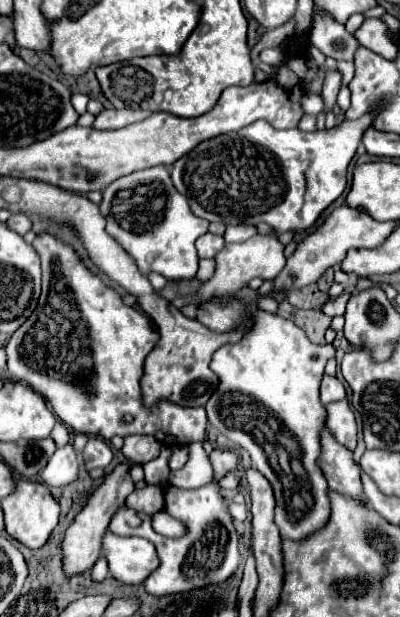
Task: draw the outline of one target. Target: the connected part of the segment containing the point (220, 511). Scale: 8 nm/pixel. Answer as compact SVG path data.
M215 449L211 453L211 461L215 467L215 481L199 487L199 489L177 489L173 485L169 485L165 489L165 507L163 511L167 511L169 515L173 515L175 519L179 519L181 523L187 525L187 533L179 539L171 539L171 537L163 537L159 533L155 533L151 529L151 515L145 513L137 513L137 517L141 519L141 523L137 527L131 527L129 523L125 523L123 511L119 511L113 519L109 529L119 533L119 535L139 535L149 539L155 549L157 555L161 559L161 567L145 581L145 591L153 597L163 597L163 595L175 595L175 593L185 593L185 591L193 591L193 589L203 589L209 585L219 585L225 583L239 567L241 561L241 553L239 553L239 533L233 527L231 515L225 507L225 501L221 497L221 487L217 485L217 479L223 477L229 471L237 469L237 455L227 451L227 449Z

